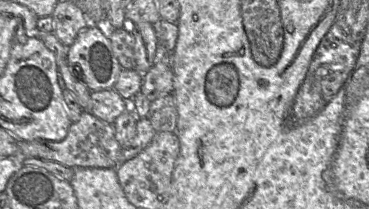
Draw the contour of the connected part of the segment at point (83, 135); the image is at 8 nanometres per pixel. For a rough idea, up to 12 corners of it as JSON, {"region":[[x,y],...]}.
{"region":[[89,111],[61,141],[19,141],[23,157],[114,168],[115,130]]}

